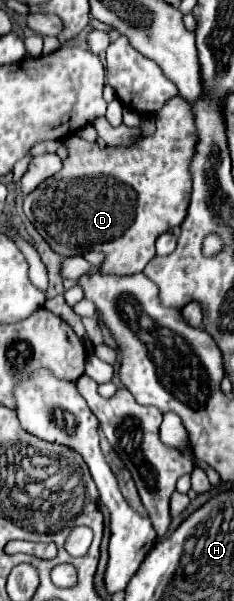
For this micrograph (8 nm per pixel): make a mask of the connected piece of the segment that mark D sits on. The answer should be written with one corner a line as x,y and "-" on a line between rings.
170,98
156,112
154,134
138,138
132,146
100,148
96,142
86,142
78,136
72,136
68,140
68,158
64,160
62,170
38,184
36,190
24,198
24,214
44,236
44,240
52,246
52,250
56,250
64,258
96,250
104,254
104,262
100,266
102,274
140,274
148,260
156,254
156,238
166,230
180,226
188,214
192,194
190,164
196,156
196,144
198,130
194,112
184,98

